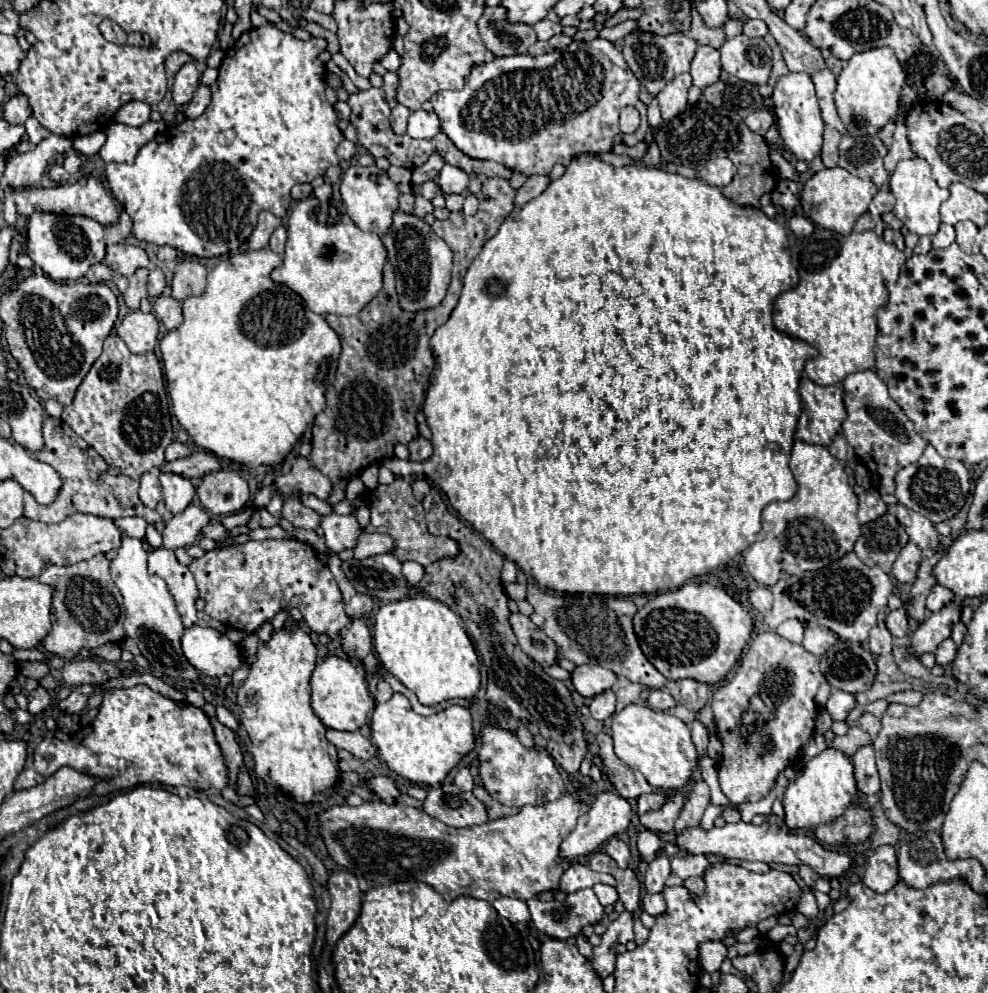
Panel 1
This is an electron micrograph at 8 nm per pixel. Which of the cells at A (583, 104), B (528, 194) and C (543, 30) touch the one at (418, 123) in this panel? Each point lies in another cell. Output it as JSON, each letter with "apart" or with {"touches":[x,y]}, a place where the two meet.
{"A":{"touches":[439,120]},"B":"apart","C":"apart"}

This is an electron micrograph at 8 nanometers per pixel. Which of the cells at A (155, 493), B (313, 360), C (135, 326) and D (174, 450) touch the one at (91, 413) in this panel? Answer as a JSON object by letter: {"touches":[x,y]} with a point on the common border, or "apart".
{"A":{"touches":[147,472]},"B":{"touches":[165,385]},"C":{"touches":[129,349]},"D":{"touches":[166,448]}}

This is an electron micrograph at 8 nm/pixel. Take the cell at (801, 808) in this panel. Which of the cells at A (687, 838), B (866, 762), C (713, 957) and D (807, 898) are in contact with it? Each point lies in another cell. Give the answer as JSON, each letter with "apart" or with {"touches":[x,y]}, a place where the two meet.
{"A":{"touches":[797,831]},"B":{"touches":[853,774]},"C":"apart","D":"apart"}

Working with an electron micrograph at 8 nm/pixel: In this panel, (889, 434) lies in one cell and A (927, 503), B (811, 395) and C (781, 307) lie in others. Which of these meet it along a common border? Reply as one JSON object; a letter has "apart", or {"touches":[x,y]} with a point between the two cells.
{"A":{"touches":[906,466]},"B":{"touches":[844,406]},"C":{"touches":[857,372]}}

